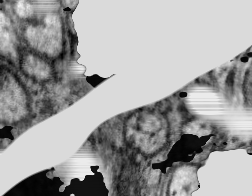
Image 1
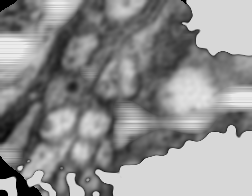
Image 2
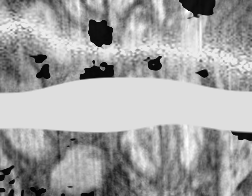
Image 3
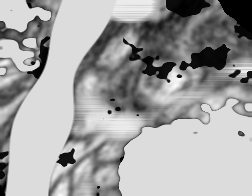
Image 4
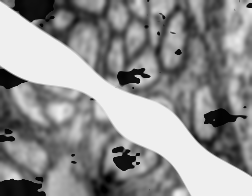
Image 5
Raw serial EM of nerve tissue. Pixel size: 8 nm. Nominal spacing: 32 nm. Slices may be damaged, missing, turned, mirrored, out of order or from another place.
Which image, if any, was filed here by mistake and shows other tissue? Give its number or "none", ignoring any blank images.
none

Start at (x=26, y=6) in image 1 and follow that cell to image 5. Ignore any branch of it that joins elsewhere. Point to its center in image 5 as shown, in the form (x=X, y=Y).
(x=61, y=19)

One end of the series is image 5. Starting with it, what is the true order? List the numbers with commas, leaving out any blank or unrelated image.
5, 4, 3, 2, 1

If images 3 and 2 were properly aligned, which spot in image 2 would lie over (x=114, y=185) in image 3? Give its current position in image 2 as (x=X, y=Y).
(x=169, y=58)

